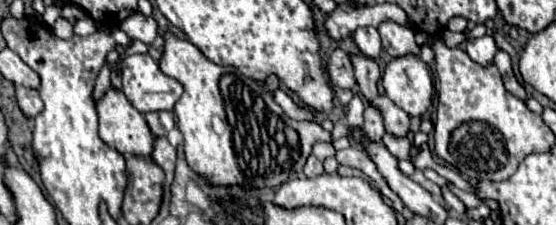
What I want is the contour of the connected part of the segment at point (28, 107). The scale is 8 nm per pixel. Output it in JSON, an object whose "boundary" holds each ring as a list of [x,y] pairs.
{"boundary":[[[19,87],[17,89],[17,103],[19,103],[21,111],[25,113],[25,117],[37,117],[43,111],[43,101],[35,89]]]}

